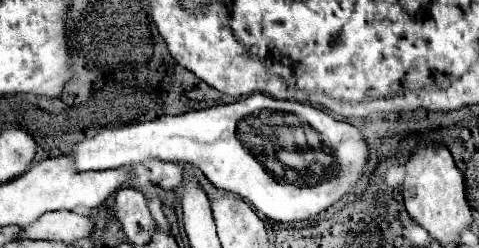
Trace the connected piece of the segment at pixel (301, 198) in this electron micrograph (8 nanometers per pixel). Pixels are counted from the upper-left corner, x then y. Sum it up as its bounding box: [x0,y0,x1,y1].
[70,93,368,223]

